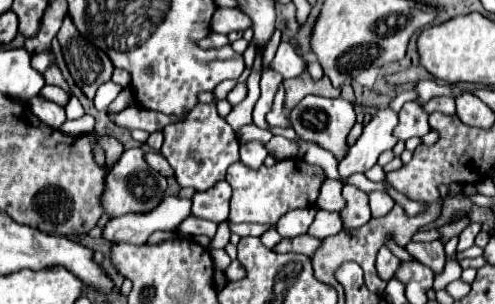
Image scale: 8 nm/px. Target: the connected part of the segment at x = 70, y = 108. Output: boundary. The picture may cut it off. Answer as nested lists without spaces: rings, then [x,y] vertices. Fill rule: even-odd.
[[[71,97],[71,101],[65,107],[65,111],[67,111],[67,119],[79,119],[79,117],[85,115],[85,111],[83,111],[83,107],[81,107],[81,103],[79,103],[77,97]]]

